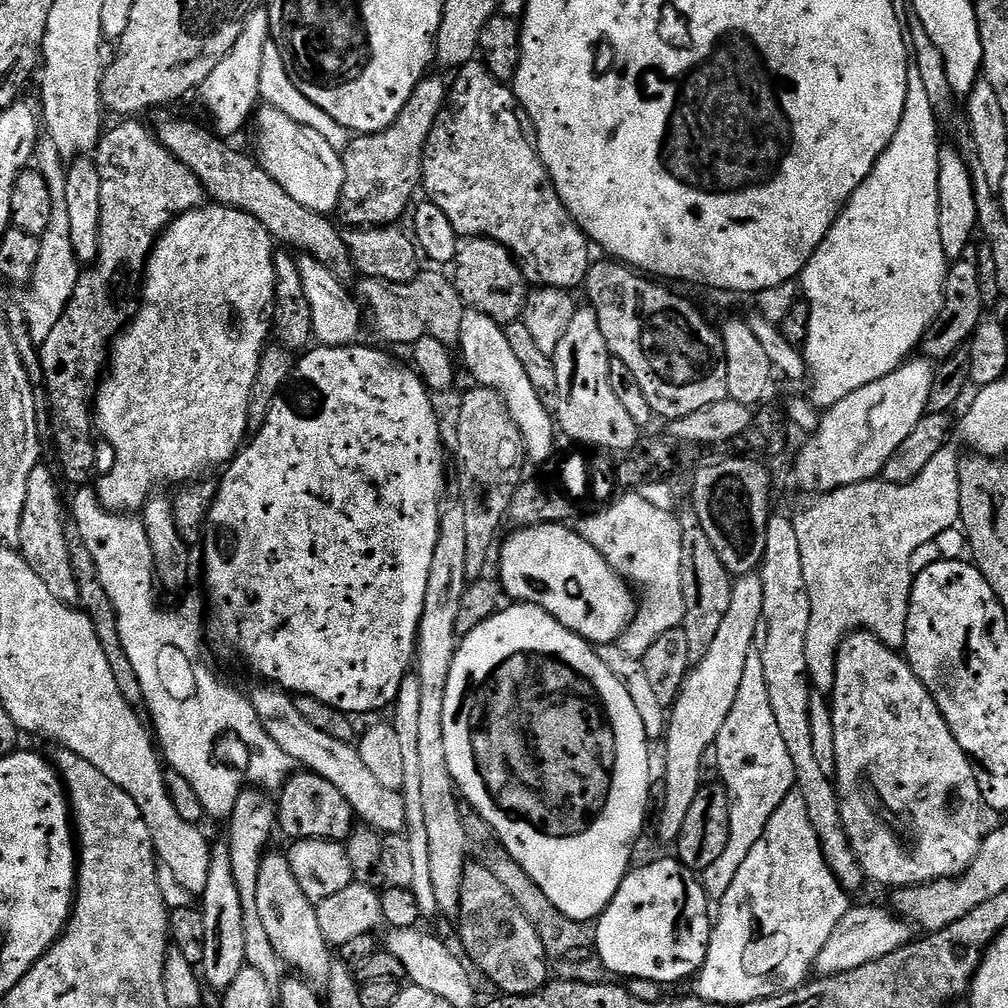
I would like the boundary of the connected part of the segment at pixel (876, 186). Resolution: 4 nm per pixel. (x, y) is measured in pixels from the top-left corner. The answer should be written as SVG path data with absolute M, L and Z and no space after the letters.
M909 63L908 85L906 86L906 106L902 110L902 122L898 122L898 130L894 130L894 138L886 146L886 150L878 158L874 170L854 190L854 194L848 200L848 205L843 212L830 226L826 238L818 246L818 250L808 259L803 272L800 273L799 283L804 283L803 299L808 305L808 337L804 343L802 353L807 364L807 371L810 373L810 380L816 383L816 389L810 393L810 399L817 406L831 406L844 396L849 396L854 390L862 390L862 386L870 386L878 378L890 375L901 364L905 363L913 355L912 352L921 347L922 341L928 327L934 323L940 308L944 305L944 280L948 276L950 262L942 250L942 238L938 235L938 170L940 169L940 128L936 125L938 113L930 104L929 95L926 94L925 84L918 74L918 66Z

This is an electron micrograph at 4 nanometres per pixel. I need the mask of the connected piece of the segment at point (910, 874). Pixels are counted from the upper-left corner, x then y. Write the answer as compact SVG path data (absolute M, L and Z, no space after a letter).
M863 630L859 632L849 632L847 636L841 639L840 648L836 651L836 677L834 678L834 686L830 693L830 707L832 710L832 721L834 722L834 758L836 759L834 783L836 785L836 794L840 798L842 826L846 826L846 838L850 838L850 846L862 866L865 877L867 877L871 883L873 880L876 884L885 884L888 890L895 890L898 888L915 888L917 884L929 884L932 880L951 880L961 876L976 860L982 839L982 831L980 832L980 808L982 809L982 801L980 799L980 787L976 781L976 768L974 767L973 761L969 760L968 755L962 750L962 746L958 746L958 742L946 722L946 718L938 710L934 698L926 690L924 683L914 674L914 670L909 666L907 659L905 659L897 649L886 647L886 645L881 642L879 638L873 636L871 632Z

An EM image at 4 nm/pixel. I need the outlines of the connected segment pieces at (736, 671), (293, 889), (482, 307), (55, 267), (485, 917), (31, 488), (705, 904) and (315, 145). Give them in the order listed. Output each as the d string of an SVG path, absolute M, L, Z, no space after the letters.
M759 575L739 577L732 585L730 594L730 608L719 627L718 634L715 635L714 642L710 645L710 650L706 656L694 664L684 678L684 684L680 688L680 693L676 695L675 704L671 705L668 718L668 730L664 744L664 773L662 779L666 784L666 800L660 813L660 836L668 842L675 842L680 837L682 822L686 822L686 814L690 814L690 805L694 803L694 798L698 798L698 790L702 786L702 758L706 750L713 747L734 706L734 698L738 698L738 686L742 686L742 674L746 670L746 658L754 650L756 642L756 631L758 622L762 618L762 582Z
M265 855L258 870L258 914L262 918L262 926L270 938L270 946L274 946L278 958L291 971L292 968L296 971L293 973L299 974L313 985L323 985L330 974L334 956L333 953L328 953L328 939L318 926L316 904L306 898L306 894L302 894L302 888L294 878L294 870L290 870L287 855L272 855Z
M483 238L465 239L456 251L455 268L456 289L471 311L486 314L501 326L517 323L523 317L530 285L506 246Z
M47 138L41 139L36 146L34 157L35 171L46 178L46 186L50 186L52 209L50 210L50 226L46 226L43 236L40 237L40 253L38 266L34 266L32 279L23 289L24 300L19 301L21 310L25 312L26 322L29 323L30 337L38 346L50 338L50 330L58 326L58 318L66 310L70 298L74 294L74 286L78 286L82 268L74 254L74 246L70 242L70 213L66 210L66 161L60 155L58 146Z
M470 862L464 867L458 917L458 944L464 947L463 955L470 961L471 967L486 974L493 989L499 990L505 996L533 996L549 983L550 965L546 950L542 946L542 938L536 933L534 926L530 926L530 918L526 918L526 914L518 910L518 902L510 898L506 886L502 886L502 882L498 882L498 878L494 878L494 874L490 874L490 870L486 870L486 866L478 862Z
M41 462L30 470L30 482L26 482L26 506L22 510L22 530L18 551L24 561L46 582L50 594L64 604L79 605L78 582L74 582L74 570L70 570L70 552L66 550L66 504L60 501L60 492L48 470Z
M679 859L656 860L653 864L633 867L618 886L614 898L604 913L595 921L594 952L604 963L605 973L624 976L625 981L646 978L662 986L695 977L708 953L712 937L713 917L708 916L710 901L704 893L701 877L688 869Z
M261 107L255 113L254 128L255 124L256 136L260 139L258 163L266 170L266 174L270 174L270 178L274 178L274 182L278 182L278 186L282 186L282 190L286 190L286 194L294 198L294 202L306 206L306 210L325 214L335 213L340 206L340 195L344 185L344 161L341 153L336 152L334 146L330 146L330 142L322 138L322 134L294 122L294 118L286 118L286 114L282 114L282 110L277 108Z

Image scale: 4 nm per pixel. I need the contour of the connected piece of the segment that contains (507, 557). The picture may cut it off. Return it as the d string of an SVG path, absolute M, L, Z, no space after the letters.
M563 523L516 528L513 536L504 545L499 545L498 579L503 595L507 599L509 596L509 601L512 602L535 604L537 608L550 613L562 626L566 626L593 646L615 644L636 617L637 597L630 591L628 581L623 580L608 565L606 558L602 558L602 554L598 554L598 550L594 550L594 546L590 546L590 542L586 542L586 538L582 538L575 527L568 527L572 526Z

